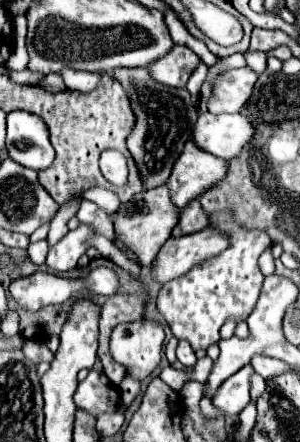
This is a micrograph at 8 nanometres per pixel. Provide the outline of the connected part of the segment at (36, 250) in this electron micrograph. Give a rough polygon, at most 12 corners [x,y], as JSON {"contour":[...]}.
{"contour":[[46,240],[28,246],[28,256],[38,266],[44,264]]}

